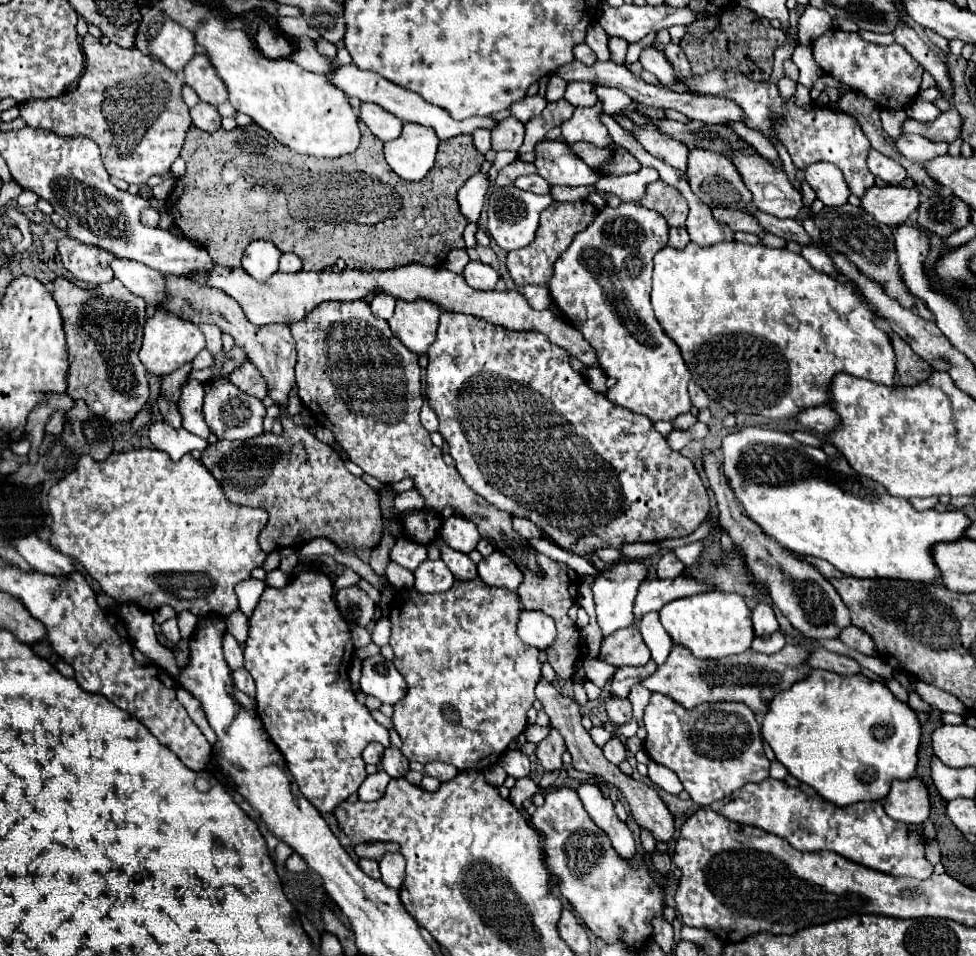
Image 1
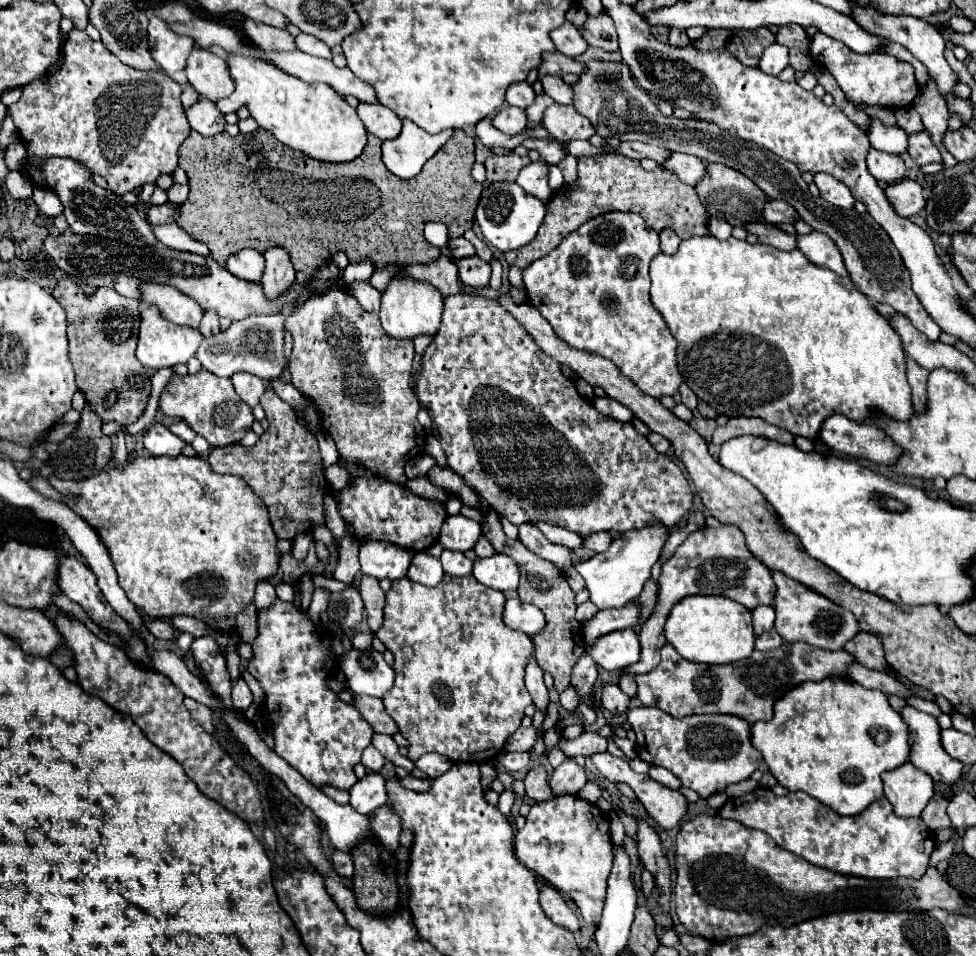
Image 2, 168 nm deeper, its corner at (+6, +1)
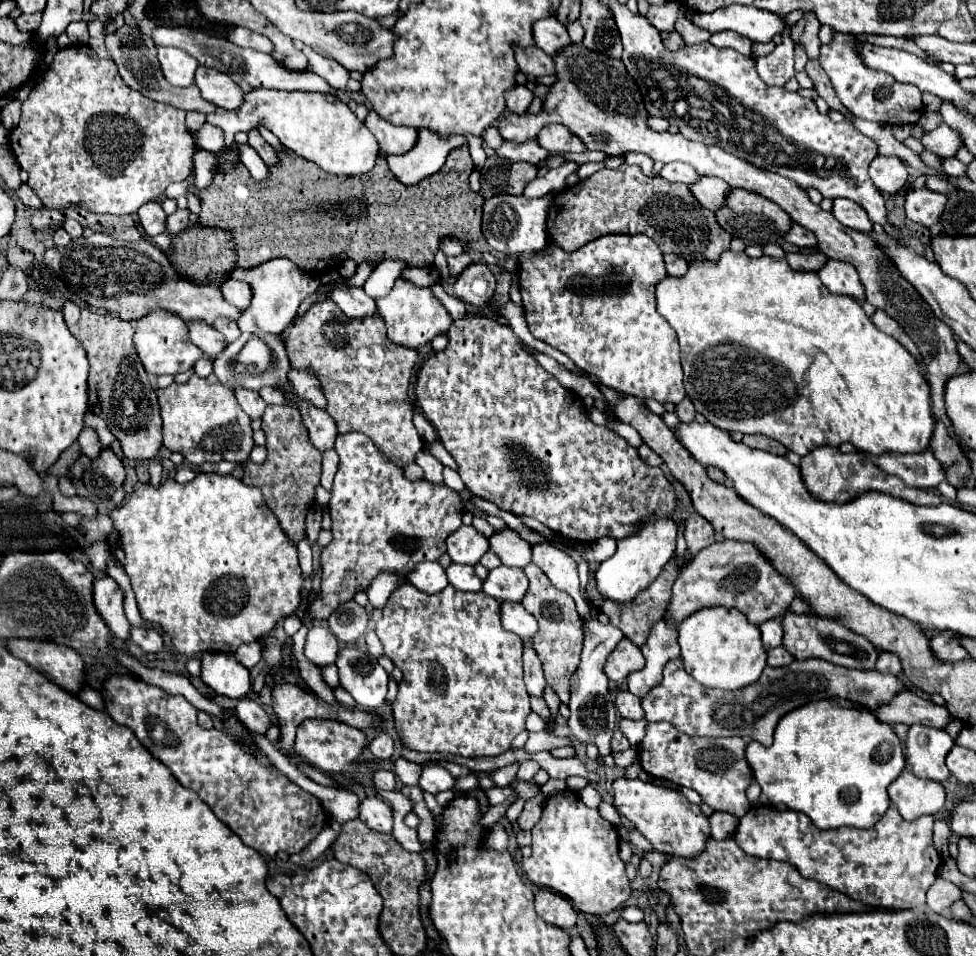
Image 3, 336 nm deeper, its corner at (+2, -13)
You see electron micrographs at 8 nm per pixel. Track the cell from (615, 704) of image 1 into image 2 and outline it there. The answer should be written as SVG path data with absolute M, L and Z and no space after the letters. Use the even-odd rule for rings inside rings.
M606 685L602 691L602 707L614 715L626 713L630 707L630 697L618 685Z

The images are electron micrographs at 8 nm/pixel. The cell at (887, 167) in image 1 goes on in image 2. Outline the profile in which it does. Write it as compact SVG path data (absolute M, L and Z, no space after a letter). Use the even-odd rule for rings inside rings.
M870 149L868 153L868 171L878 179L878 181L886 181L886 183L896 183L904 179L904 161L900 159L900 155L892 155L892 153L882 153L876 149Z

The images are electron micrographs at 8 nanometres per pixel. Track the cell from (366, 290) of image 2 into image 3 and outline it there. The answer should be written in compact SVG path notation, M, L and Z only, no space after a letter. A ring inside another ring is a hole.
M336 287L330 299L344 311L344 315L362 319L376 313L376 301L364 293L362 287Z

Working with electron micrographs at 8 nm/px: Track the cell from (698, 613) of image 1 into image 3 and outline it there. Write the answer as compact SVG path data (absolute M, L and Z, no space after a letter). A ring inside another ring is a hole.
M712 607L704 611L692 613L688 619L684 619L678 627L678 643L680 643L680 657L684 663L684 669L702 685L716 687L716 689L740 689L750 683L754 683L762 669L766 667L766 649L760 641L760 631L756 625L748 623L740 611L732 611L726 607Z

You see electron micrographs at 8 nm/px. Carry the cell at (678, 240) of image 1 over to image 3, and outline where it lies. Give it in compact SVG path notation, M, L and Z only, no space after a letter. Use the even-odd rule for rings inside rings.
M666 253L664 255L664 263L666 263L668 275L674 275L674 277L684 275L686 269L688 269L688 263L680 255L676 255L676 253Z

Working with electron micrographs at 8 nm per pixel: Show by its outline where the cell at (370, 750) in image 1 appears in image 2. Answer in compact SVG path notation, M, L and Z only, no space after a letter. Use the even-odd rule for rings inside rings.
M368 745L362 753L362 765L370 771L382 771L382 767L386 765L386 759L372 745Z

